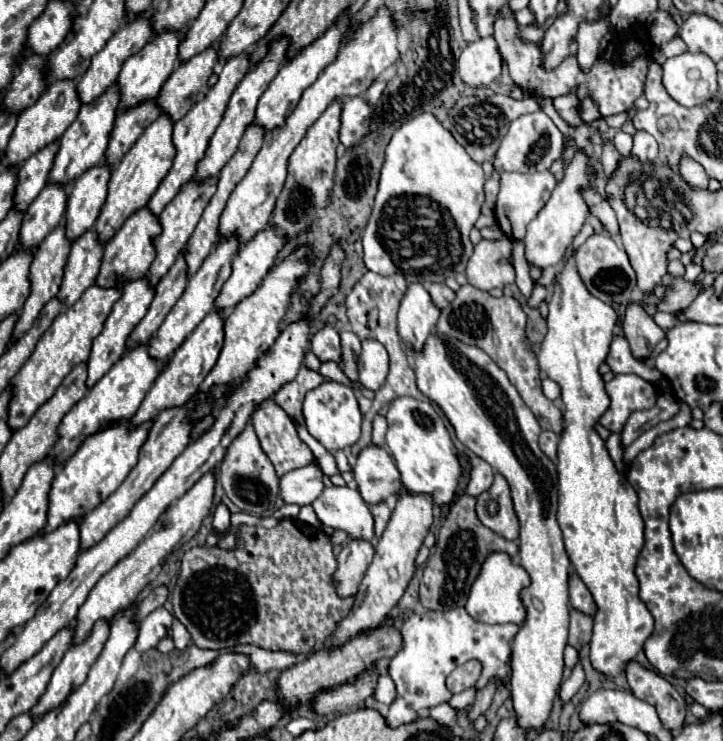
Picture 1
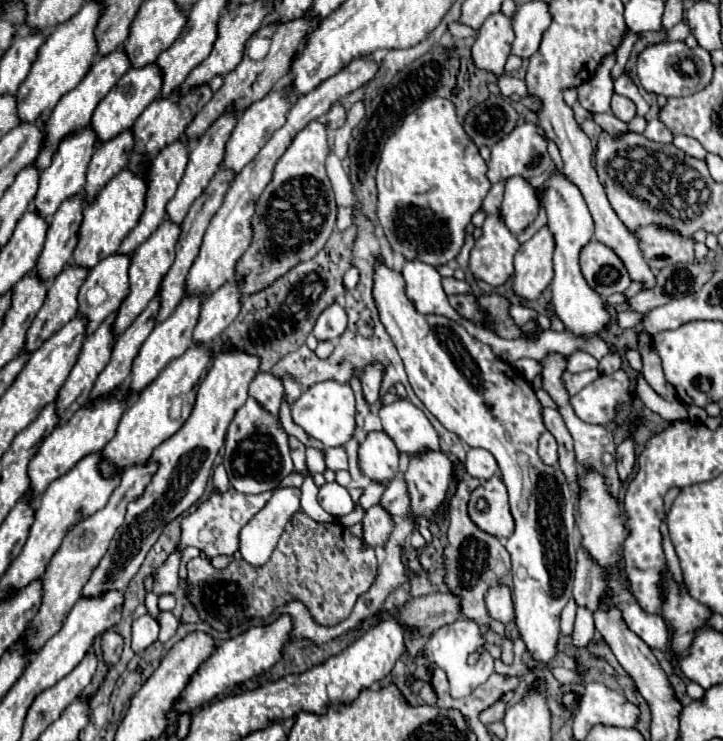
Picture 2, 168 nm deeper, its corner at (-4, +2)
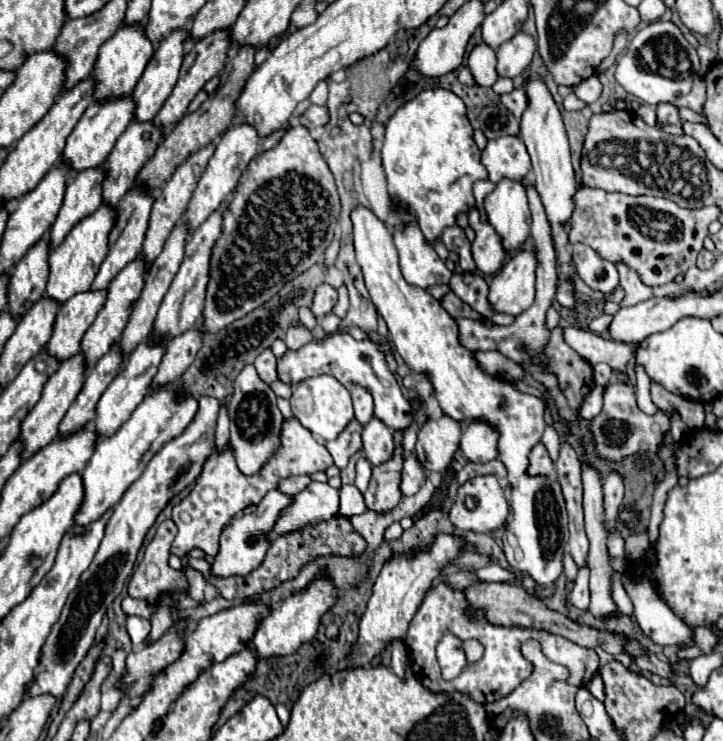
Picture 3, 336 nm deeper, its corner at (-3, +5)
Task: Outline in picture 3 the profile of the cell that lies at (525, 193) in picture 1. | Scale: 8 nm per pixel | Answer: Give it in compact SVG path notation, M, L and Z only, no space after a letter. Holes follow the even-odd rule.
M501 179L493 193L485 197L485 211L489 223L503 237L509 253L515 253L529 237L531 209L525 187L511 179Z

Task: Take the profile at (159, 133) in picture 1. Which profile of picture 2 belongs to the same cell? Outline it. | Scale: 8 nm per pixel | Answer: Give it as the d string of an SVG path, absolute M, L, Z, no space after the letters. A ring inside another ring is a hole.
M144 164L142 170L136 174L132 174L130 170L124 168L120 174L116 174L108 182L108 186L104 186L104 190L100 190L100 194L96 196L96 202L92 206L84 208L82 222L78 228L78 244L72 254L72 264L90 270L100 260L118 252L120 242L136 226L136 222L140 220L140 214L144 210L144 196L146 196L144 170L146 168L148 168L148 164Z

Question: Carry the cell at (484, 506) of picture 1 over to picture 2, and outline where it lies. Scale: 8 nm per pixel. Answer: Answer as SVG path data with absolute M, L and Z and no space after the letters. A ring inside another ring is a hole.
M492 476L490 480L482 482L468 500L468 516L470 520L484 532L504 540L508 538L508 534L512 534L512 514L510 514L510 506L508 506L508 494L506 494L506 486L498 476ZM484 498L486 500L486 508L484 510L476 510L476 502Z

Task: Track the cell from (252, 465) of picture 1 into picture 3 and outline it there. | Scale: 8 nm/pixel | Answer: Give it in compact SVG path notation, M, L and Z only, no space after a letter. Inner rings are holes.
M247 365L235 379L235 393L229 401L231 419L231 449L237 467L243 475L255 475L261 471L263 463L275 455L279 449L279 431L283 429L283 415L277 407L277 397L267 383L263 383L253 365Z

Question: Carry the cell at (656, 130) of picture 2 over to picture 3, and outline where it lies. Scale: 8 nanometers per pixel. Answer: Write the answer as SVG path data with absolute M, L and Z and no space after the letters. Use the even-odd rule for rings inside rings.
M659 103L657 105L657 123L659 125L673 125L679 121L677 107L671 103Z

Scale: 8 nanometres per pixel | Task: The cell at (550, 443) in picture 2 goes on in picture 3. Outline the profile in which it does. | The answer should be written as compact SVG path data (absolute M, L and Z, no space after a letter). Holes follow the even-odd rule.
M537 443L529 455L529 475L553 475L553 461L543 443Z

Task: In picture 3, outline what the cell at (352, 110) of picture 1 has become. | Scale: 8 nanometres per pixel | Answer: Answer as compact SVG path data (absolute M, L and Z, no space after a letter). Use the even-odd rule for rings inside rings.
M309 105L307 111L301 115L301 123L307 127L307 129L313 129L313 127L319 127L319 125L327 125L327 107L325 105Z

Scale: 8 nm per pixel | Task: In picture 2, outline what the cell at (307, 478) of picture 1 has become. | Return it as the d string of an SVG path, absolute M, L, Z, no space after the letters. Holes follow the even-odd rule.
M276 490L266 506L240 530L240 554L242 558L254 566L264 566L284 532L284 526L292 518L294 512L300 510L300 490Z

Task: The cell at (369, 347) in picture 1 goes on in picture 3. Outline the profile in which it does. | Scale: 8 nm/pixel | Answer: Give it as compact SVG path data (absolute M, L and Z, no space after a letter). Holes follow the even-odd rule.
M353 387L351 389L351 397L353 397L355 417L361 421L361 425L365 425L373 417L373 399L371 399L371 393L367 389L363 389L363 387Z

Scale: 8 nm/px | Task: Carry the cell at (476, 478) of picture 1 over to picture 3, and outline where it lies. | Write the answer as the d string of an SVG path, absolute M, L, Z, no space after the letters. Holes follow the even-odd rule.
M471 421L461 437L461 451L473 463L489 463L497 459L497 431L483 423Z

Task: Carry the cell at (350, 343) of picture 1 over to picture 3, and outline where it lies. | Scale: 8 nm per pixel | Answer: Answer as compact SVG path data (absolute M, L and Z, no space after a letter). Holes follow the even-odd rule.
M353 419L337 439L325 443L327 451L331 453L331 457L339 469L343 469L347 465L347 461L353 453L361 451L361 447L363 447L361 431L363 431L363 425L357 419Z

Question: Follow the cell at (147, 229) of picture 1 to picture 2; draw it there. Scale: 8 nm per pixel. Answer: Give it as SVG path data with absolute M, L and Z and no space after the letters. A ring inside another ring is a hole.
M108 256L102 262L98 262L86 276L80 292L78 292L78 316L86 320L86 336L90 336L112 312L120 308L120 302L128 294L128 270L130 256Z

